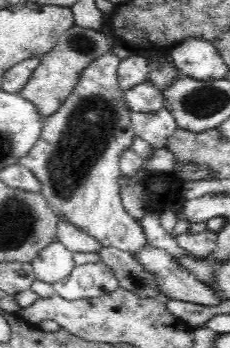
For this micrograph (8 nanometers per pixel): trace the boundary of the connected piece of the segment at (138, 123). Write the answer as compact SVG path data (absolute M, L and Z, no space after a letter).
M165 108L152 112L132 111L131 119L136 135L146 140L154 149L164 148L178 129L173 114Z

